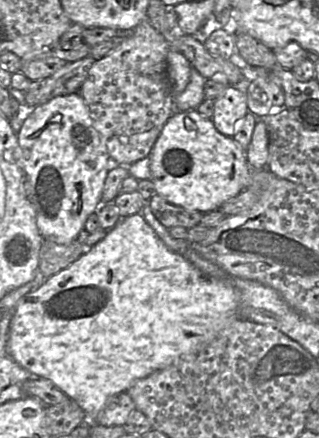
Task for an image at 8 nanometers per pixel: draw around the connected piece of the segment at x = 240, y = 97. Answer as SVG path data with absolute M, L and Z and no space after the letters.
M228 86L214 100L212 122L220 133L233 137L237 126L249 112L247 94L233 86Z

